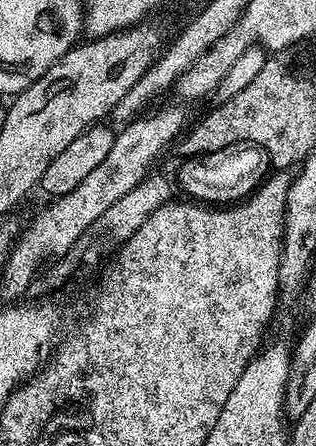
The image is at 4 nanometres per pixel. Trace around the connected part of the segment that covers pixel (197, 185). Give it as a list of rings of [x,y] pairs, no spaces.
[[[239,142],[200,157],[186,158],[176,177],[188,198],[207,205],[229,205],[251,195],[264,182],[271,169],[266,150],[253,142]]]

